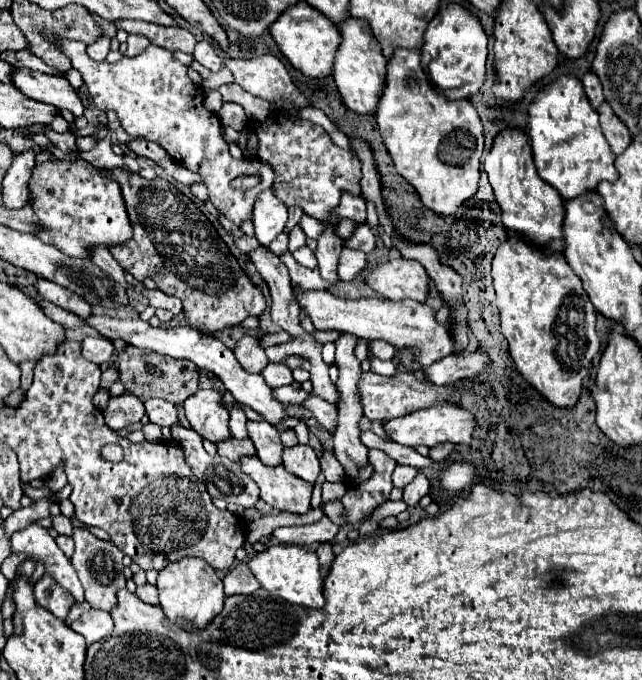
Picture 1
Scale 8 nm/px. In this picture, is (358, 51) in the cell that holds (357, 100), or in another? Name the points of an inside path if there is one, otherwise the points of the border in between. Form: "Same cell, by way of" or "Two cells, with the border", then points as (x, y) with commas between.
Same cell, by way of (360, 76)

